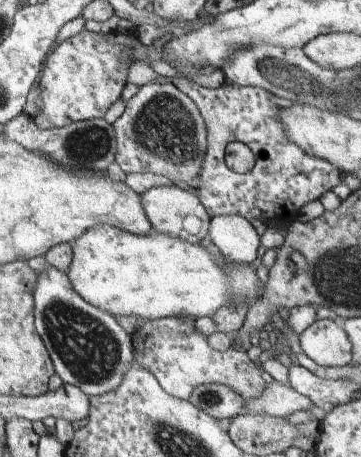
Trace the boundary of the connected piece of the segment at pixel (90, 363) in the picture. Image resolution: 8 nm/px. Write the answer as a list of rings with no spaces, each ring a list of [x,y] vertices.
[[[46,263],[43,270],[37,271],[37,275],[33,290],[34,326],[41,336],[46,350],[49,352],[54,371],[64,383],[79,387],[89,397],[101,395],[113,388],[116,389],[136,357],[132,336],[117,324],[117,321],[110,313],[87,303],[73,289],[65,272],[59,271],[56,267]]]

